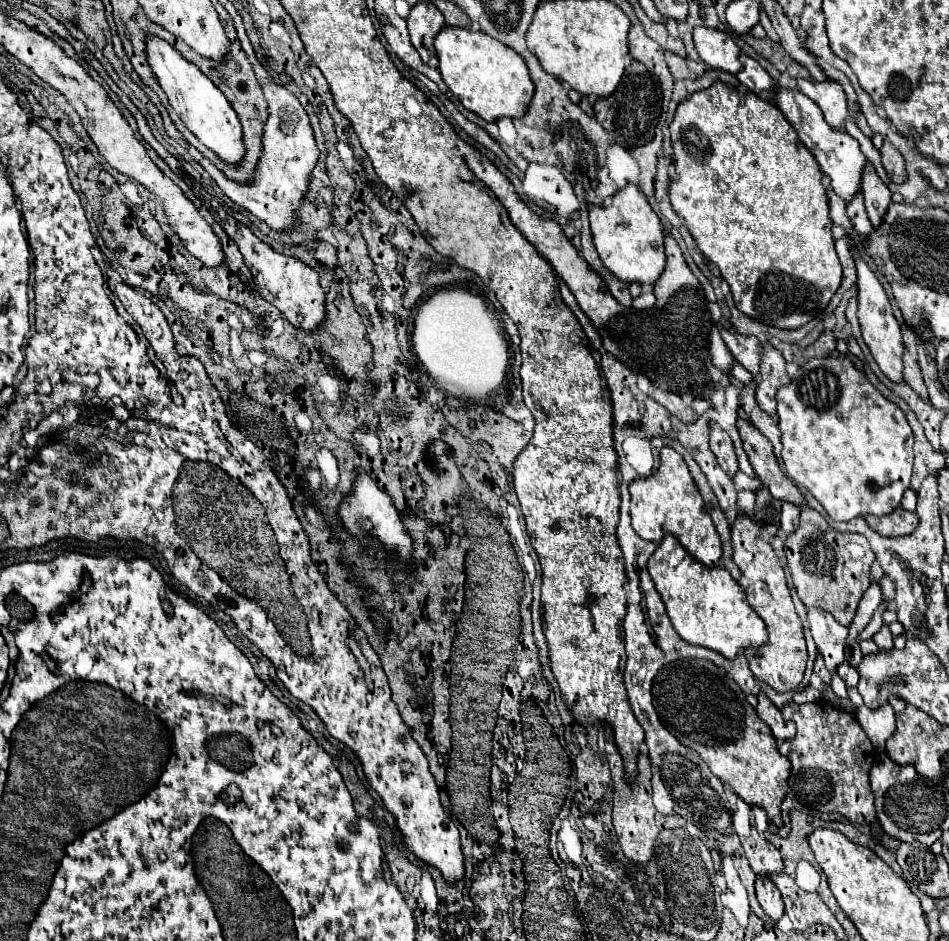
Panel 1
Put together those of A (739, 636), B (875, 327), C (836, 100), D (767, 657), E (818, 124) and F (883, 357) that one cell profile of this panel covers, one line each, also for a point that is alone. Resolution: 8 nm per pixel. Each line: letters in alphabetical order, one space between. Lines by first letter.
A
B F
C
D
E

